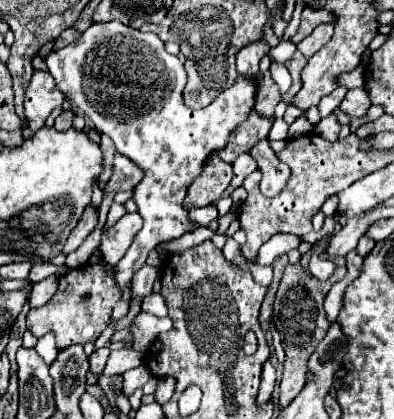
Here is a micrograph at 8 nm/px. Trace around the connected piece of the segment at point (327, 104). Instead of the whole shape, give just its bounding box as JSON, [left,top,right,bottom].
[319,86,349,118]

